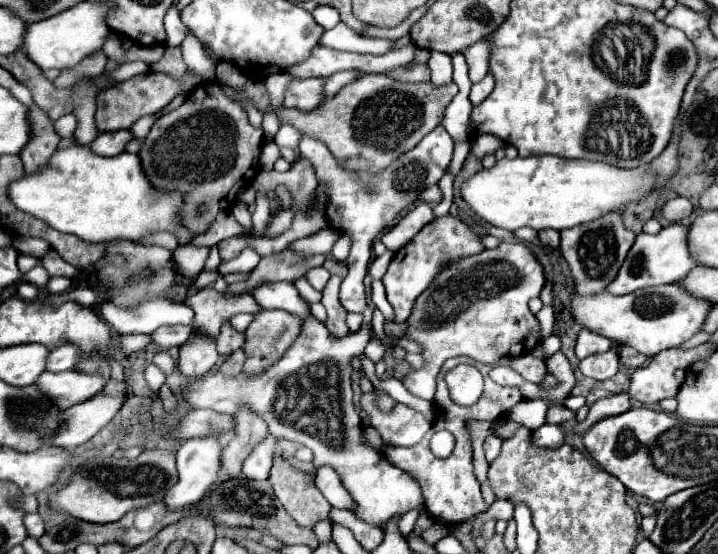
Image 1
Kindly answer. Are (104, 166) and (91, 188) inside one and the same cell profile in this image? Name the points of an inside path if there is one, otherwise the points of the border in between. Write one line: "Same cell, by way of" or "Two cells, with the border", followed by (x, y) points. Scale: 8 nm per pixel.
Same cell, by way of (103, 178)

